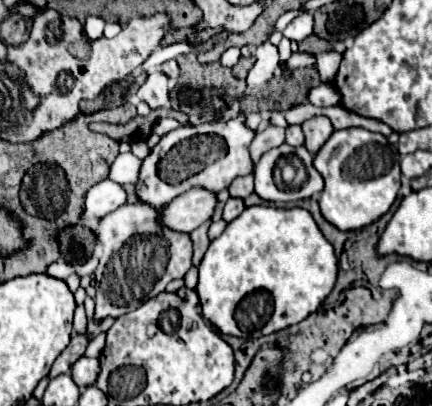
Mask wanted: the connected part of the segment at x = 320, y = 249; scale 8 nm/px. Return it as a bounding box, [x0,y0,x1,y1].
[196,206,338,338]

